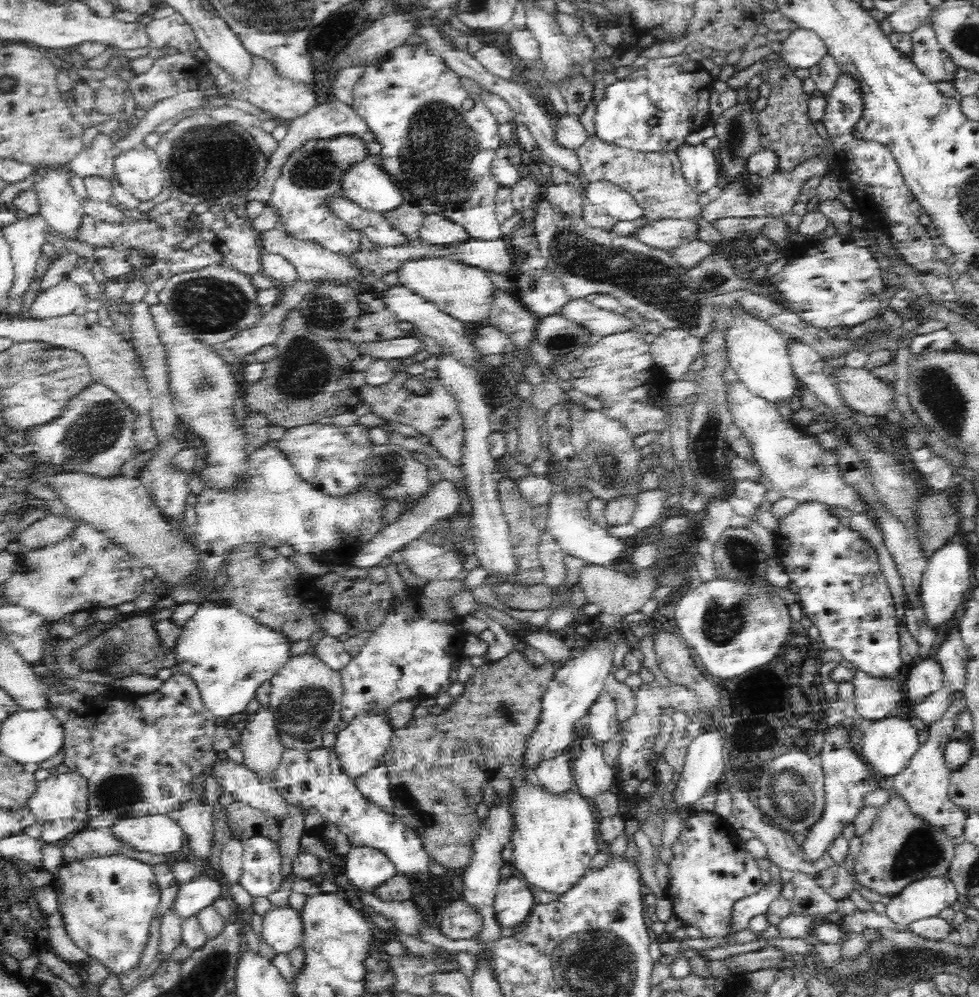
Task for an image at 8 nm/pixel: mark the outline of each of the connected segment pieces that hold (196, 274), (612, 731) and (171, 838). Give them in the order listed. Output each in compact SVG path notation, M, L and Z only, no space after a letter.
M223 264L208 266L208 268L202 268L202 270L192 270L186 272L186 274L171 276L166 281L166 287L158 293L159 304L162 304L168 310L176 326L180 326L184 333L192 334L196 341L209 347L217 346L217 344L221 346L228 340L234 339L240 332L260 326L264 316L272 310L272 306L258 305L259 289L252 284L252 279L250 275L226 268Z
M606 693L600 694L588 710L588 714L583 716L579 723L580 727L589 727L591 738L603 748L605 742L612 740L618 734L617 708L612 697Z
M175 815L124 818L110 827L110 833L122 845L150 854L178 852L184 844L184 831L177 824Z

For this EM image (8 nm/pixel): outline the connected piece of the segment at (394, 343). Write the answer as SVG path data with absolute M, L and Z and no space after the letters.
M404 337L386 342L376 339L376 344L360 346L357 350L360 355L368 355L374 359L390 360L392 358L408 358L408 356L414 356L416 352L426 350L426 346L417 337Z

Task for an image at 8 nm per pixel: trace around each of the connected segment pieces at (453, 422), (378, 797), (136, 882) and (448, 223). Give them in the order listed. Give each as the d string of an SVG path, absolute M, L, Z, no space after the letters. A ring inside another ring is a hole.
M398 368L396 378L392 378L387 385L374 387L363 384L357 389L357 399L362 404L366 404L374 415L378 415L387 422L394 421L412 426L418 433L429 438L429 444L439 452L439 456L454 465L459 464L462 458L462 444L465 440L463 419L454 395L440 384L434 374L423 376L400 374L400 368ZM410 378L419 380L427 388L426 394L415 394L404 388L404 382Z
M379 762L379 764L362 774L357 779L358 791L367 798L368 801L374 802L384 811L388 813L395 813L395 805L392 798L392 790L390 787L390 774L386 769L386 762Z
M116 854L62 864L58 872L59 881L56 882L63 886L58 909L63 915L63 923L69 938L91 957L100 960L107 970L116 976L136 968L146 948L150 936L148 928L161 898L161 890L152 865L124 854Z
M439 214L426 215L418 237L427 245L452 246L464 244L471 239L468 231L449 218Z

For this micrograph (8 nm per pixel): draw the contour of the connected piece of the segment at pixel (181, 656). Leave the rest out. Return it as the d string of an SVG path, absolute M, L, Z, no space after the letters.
M219 599L199 605L192 618L182 626L175 648L177 667L182 674L196 681L204 706L214 716L226 720L235 720L254 706L256 690L266 680L278 672L281 666L292 657L292 642L286 634L272 630L254 618L234 608L228 600Z

